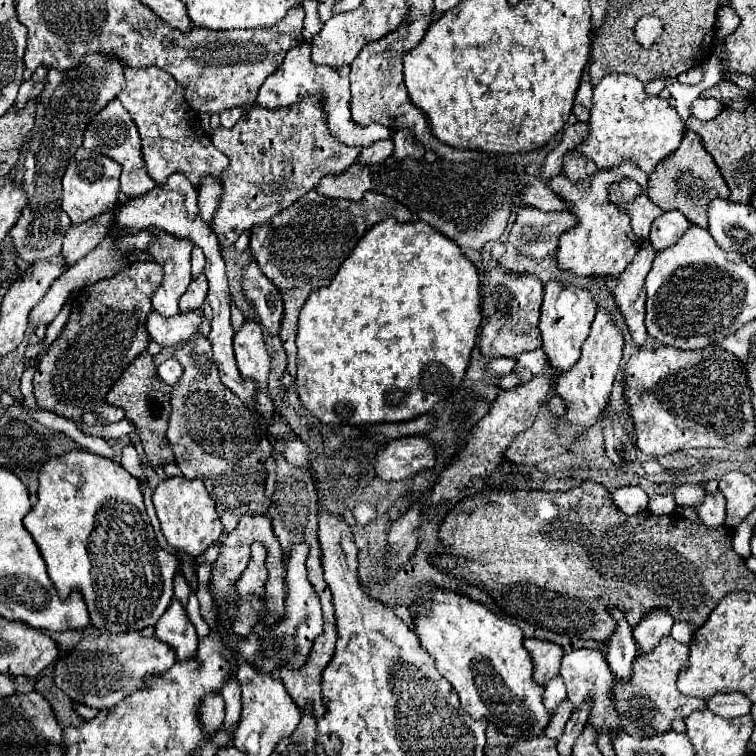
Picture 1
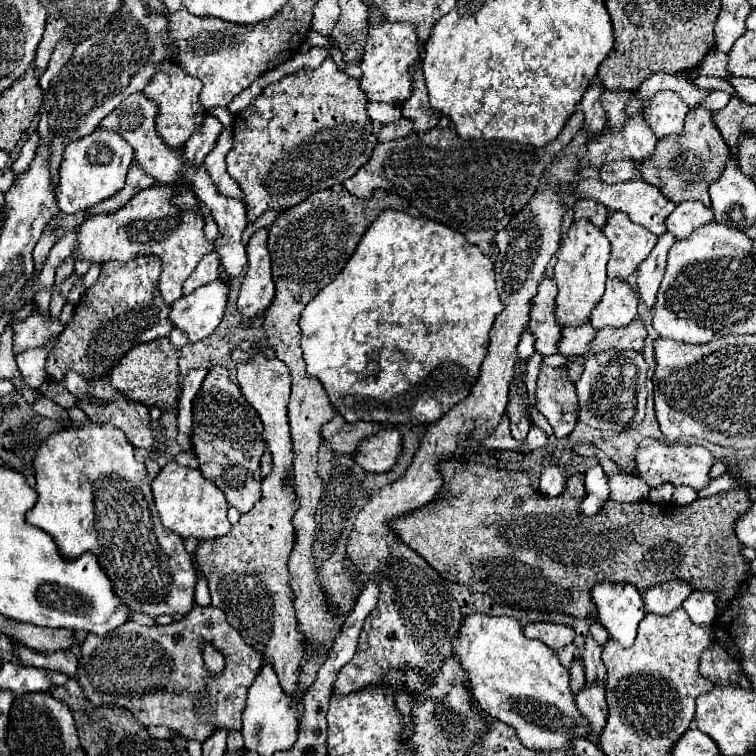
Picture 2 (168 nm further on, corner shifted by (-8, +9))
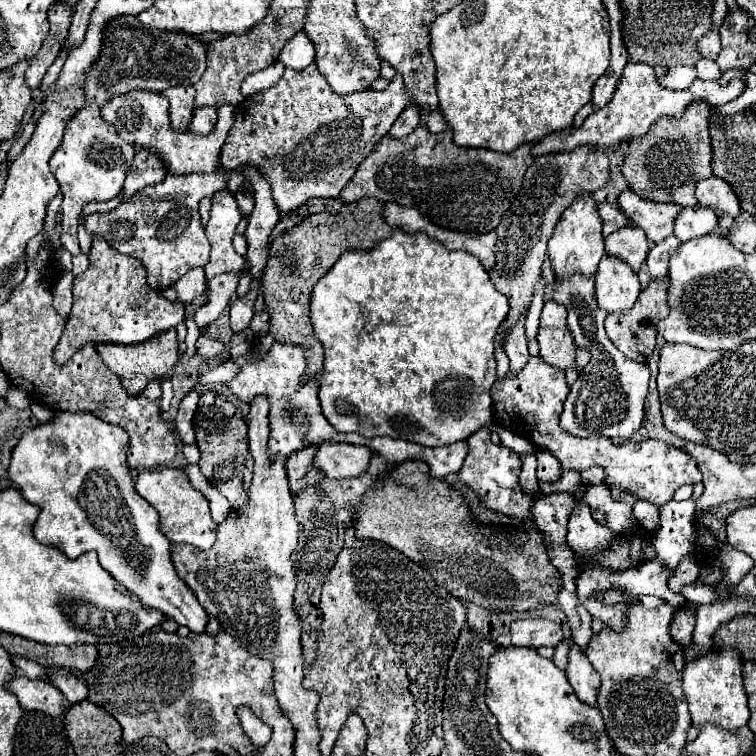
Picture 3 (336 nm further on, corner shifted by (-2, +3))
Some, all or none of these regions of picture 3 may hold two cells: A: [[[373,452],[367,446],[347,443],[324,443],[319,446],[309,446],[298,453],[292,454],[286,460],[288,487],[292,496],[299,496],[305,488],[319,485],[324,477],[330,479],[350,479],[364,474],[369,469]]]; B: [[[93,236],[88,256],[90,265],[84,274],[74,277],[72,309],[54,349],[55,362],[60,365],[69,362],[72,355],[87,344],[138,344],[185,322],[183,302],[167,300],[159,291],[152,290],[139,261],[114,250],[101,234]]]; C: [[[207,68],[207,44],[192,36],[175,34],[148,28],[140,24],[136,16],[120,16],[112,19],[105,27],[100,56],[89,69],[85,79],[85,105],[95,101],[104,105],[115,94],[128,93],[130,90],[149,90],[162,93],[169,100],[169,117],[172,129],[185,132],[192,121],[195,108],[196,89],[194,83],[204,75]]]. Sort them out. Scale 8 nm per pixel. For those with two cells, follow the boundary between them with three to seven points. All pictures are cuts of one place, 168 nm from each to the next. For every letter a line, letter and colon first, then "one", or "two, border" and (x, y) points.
A: two, border (319, 446), (313, 453), (310, 462), (325, 476)
B: one
C: two, border (193, 86), (175, 85), (167, 87), (162, 92)

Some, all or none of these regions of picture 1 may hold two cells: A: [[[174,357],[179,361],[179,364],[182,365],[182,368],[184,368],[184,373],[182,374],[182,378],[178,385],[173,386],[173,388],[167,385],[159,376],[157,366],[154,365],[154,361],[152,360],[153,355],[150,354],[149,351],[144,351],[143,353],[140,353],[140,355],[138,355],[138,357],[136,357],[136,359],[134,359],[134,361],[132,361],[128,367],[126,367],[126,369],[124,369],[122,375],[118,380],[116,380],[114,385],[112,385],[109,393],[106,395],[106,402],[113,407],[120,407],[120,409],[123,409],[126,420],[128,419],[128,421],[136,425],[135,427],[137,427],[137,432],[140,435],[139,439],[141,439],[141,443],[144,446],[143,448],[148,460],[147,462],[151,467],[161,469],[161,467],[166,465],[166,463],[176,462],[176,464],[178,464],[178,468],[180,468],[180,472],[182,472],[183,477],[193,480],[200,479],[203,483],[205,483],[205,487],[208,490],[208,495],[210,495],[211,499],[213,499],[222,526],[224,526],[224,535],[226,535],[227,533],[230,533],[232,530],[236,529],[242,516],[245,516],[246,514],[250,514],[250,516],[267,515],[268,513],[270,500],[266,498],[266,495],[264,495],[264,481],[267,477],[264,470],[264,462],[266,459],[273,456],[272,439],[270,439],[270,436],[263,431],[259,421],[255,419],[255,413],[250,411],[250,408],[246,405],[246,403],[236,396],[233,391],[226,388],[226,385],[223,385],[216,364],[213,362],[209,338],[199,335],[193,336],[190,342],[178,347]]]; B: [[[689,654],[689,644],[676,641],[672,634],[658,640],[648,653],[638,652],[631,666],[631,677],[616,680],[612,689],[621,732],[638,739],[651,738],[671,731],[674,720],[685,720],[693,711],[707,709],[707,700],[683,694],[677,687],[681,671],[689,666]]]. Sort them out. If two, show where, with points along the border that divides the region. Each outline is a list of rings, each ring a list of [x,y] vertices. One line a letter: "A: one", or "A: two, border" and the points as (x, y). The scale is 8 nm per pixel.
A: two, border (173, 388), (169, 399), (170, 416), (166, 429), (166, 438), (171, 446), (175, 461)
B: one

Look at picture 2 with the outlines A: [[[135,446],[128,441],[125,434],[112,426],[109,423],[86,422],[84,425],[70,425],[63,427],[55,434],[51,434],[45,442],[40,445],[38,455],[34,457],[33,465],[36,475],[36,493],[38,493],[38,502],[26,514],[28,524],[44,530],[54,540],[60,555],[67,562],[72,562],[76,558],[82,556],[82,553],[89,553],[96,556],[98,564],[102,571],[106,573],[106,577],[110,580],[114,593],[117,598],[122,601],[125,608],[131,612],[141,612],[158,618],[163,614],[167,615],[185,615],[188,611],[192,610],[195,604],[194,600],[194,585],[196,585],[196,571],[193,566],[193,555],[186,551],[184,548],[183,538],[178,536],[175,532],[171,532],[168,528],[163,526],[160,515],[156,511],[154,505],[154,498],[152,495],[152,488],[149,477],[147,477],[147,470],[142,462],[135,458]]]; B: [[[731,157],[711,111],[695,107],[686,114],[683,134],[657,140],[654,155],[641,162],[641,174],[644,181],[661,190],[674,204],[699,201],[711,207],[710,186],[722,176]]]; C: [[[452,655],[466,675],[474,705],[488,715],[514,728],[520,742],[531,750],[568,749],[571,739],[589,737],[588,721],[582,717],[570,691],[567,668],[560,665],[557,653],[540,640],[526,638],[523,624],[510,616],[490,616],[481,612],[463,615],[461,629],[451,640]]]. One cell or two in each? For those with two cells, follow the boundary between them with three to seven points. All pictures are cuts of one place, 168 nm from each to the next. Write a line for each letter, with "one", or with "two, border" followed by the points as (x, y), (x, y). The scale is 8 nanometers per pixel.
A: one
B: one
C: one

